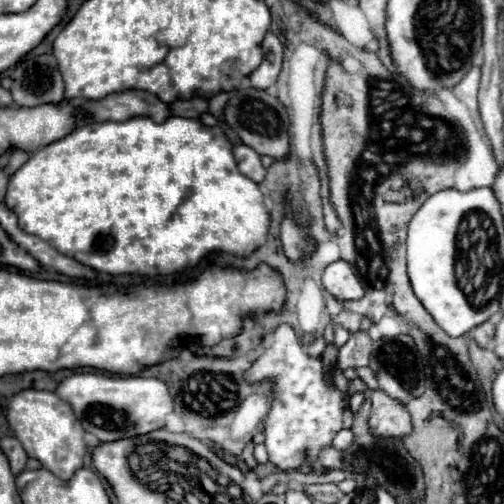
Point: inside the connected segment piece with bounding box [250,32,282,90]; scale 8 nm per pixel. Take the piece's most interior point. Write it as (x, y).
(265, 75)

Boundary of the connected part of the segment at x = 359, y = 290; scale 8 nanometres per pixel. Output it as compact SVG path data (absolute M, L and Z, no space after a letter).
M338 260L326 266L322 284L332 296L342 300L358 300L364 296L364 288L360 286L354 270L344 260Z

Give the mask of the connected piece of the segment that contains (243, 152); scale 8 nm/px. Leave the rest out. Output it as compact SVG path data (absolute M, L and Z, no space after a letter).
M236 144L236 148L234 148L234 156L236 156L236 160L238 160L238 168L240 168L240 172L242 172L244 176L252 178L252 180L258 182L258 184L264 180L264 176L266 176L266 168L262 166L260 156L258 156L250 146L246 146L246 144Z

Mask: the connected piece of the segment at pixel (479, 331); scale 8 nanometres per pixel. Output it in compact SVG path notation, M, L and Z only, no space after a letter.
M488 320L486 324L480 324L478 328L474 328L474 340L478 342L480 348L486 348L492 338L494 338L494 322L492 320Z

